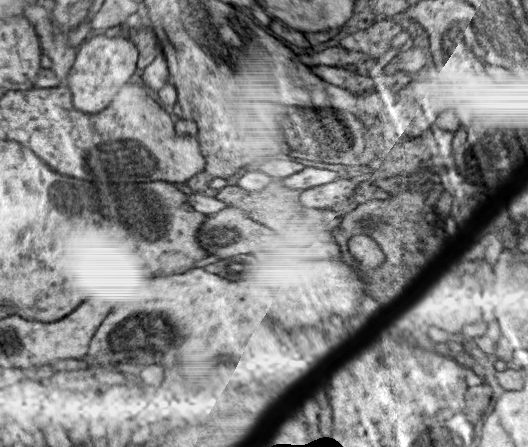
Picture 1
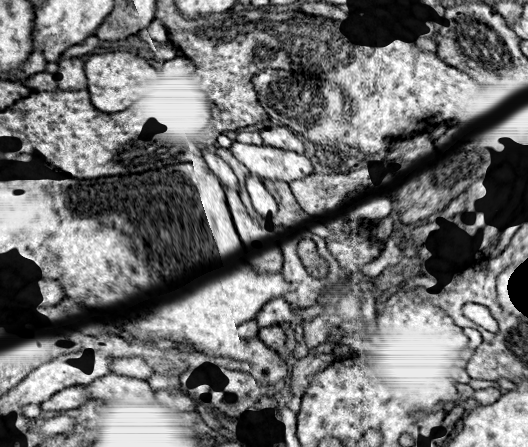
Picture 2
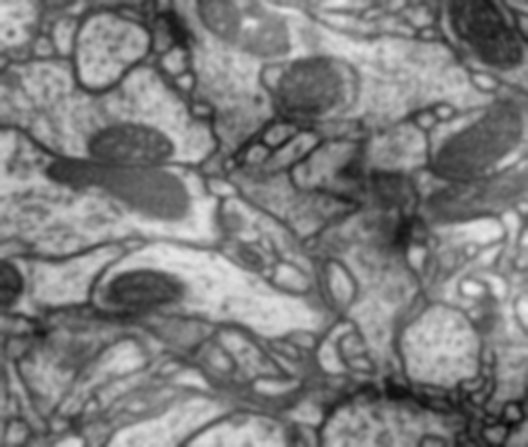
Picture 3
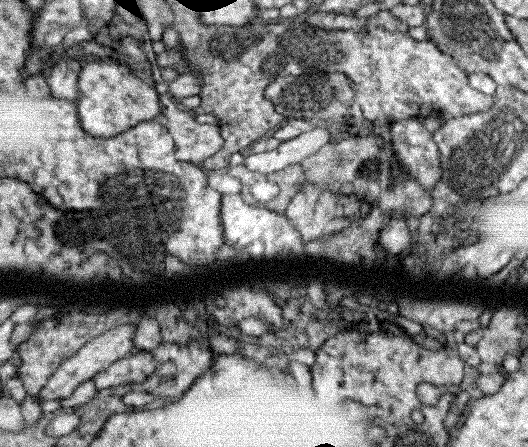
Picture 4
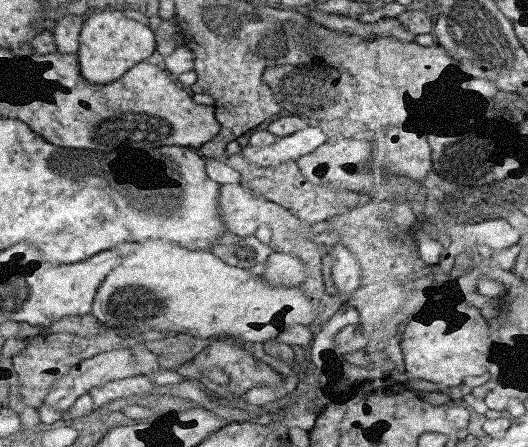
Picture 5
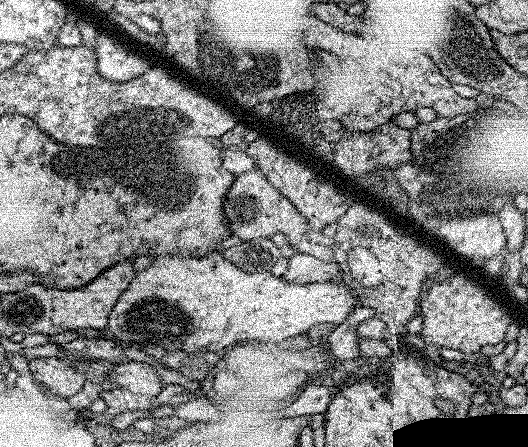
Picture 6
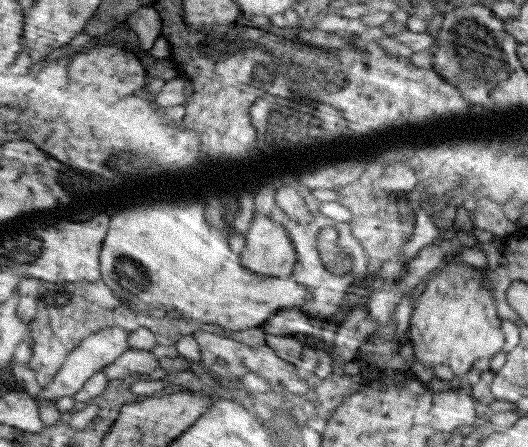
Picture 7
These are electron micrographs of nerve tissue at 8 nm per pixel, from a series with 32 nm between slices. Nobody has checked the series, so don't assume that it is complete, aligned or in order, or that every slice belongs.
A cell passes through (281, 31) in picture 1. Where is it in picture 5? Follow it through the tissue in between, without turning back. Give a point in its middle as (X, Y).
(295, 0)

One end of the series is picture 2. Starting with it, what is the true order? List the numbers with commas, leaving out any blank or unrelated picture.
2, 7, 4, 5, 3, 6, 1

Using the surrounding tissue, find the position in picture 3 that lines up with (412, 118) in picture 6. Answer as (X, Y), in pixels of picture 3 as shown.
(431, 117)

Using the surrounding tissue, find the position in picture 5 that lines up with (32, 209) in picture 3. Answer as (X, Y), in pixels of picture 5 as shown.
(36, 207)

